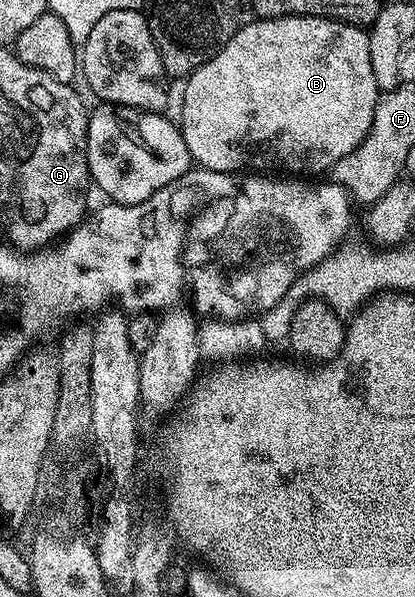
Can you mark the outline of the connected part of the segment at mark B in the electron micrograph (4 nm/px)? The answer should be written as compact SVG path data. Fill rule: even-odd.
M277 17L269 19L251 18L251 21L240 23L239 28L191 76L186 77L183 88L183 120L181 119L181 131L185 138L185 146L189 146L189 154L192 161L200 168L207 168L211 172L229 172L243 174L250 170L255 174L298 174L303 178L315 178L318 172L330 173L335 163L345 154L357 150L359 143L369 134L375 103L380 98L381 91L374 78L373 64L370 62L370 38L364 29L346 24L340 20L330 20L325 17Z

